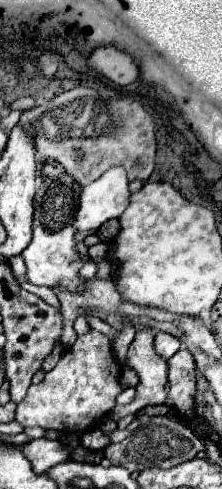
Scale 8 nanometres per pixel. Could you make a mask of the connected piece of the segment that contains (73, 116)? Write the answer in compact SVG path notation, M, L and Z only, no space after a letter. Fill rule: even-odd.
M79 86L21 114L19 126L33 138L37 154L57 160L79 186L97 180L111 166L123 166L129 182L147 180L155 168L155 124L133 98L101 100L91 88ZM77 148L83 152L81 160Z

